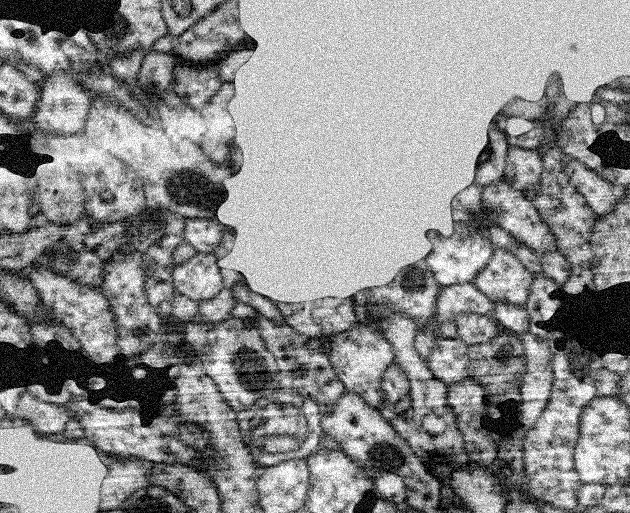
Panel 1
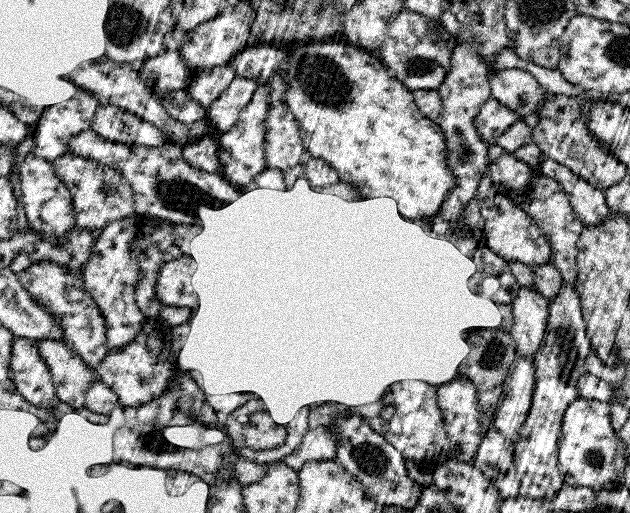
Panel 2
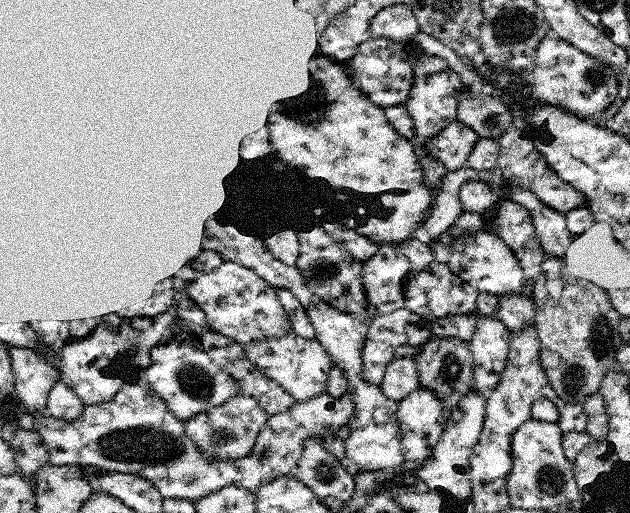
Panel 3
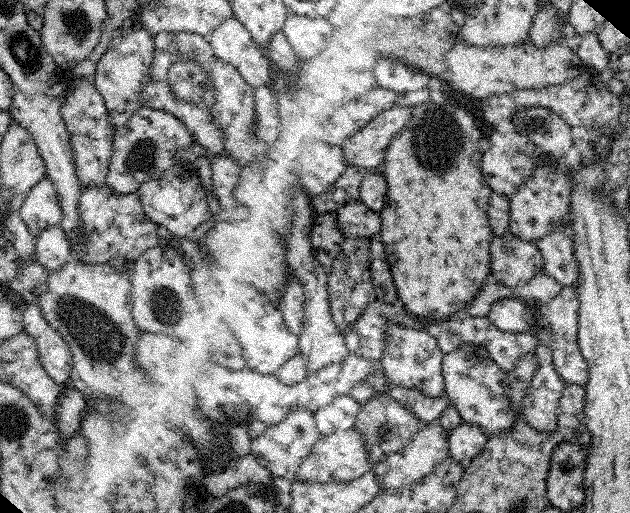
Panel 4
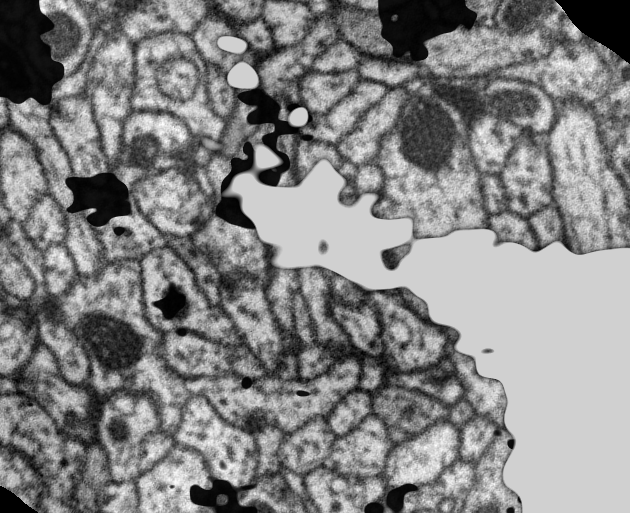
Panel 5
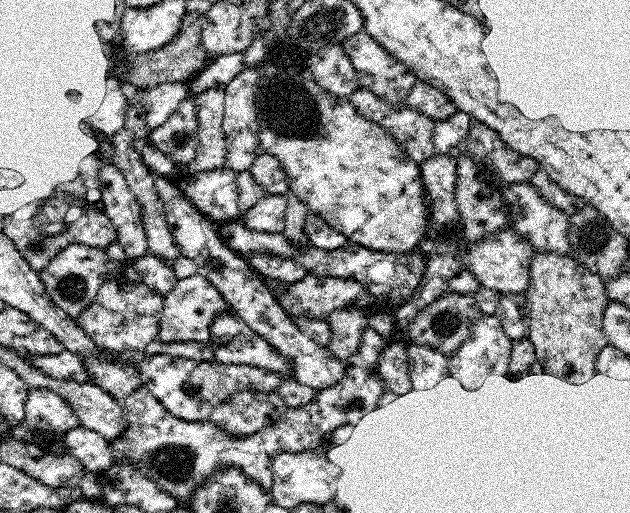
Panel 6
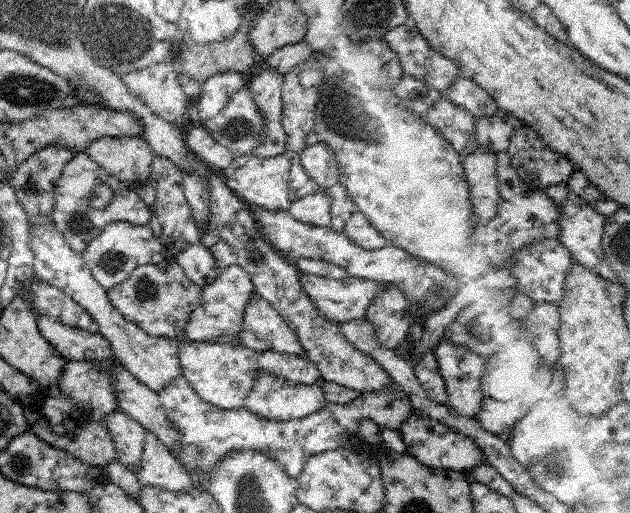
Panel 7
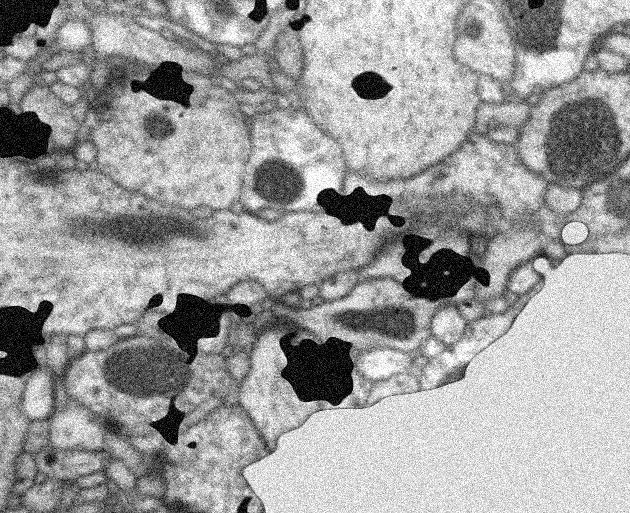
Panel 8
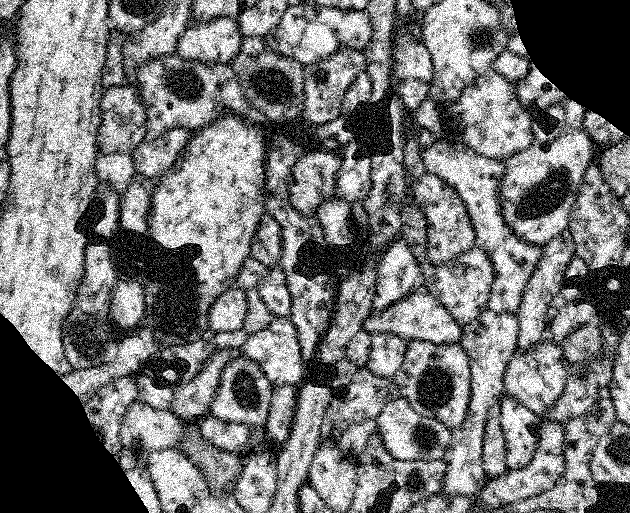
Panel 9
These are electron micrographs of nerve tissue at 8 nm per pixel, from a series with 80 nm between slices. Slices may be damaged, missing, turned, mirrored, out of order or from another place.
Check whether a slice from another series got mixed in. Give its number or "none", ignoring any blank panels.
8

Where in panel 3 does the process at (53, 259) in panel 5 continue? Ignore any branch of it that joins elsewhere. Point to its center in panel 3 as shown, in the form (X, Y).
(64, 404)

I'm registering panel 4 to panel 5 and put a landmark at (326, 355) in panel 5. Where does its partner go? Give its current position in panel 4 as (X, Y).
(316, 355)

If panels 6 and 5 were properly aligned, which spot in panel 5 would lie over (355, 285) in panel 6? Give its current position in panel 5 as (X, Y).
(366, 321)

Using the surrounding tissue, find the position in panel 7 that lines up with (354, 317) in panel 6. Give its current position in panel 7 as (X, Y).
(395, 318)

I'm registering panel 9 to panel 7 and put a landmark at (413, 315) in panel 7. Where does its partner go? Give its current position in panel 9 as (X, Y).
(308, 149)

